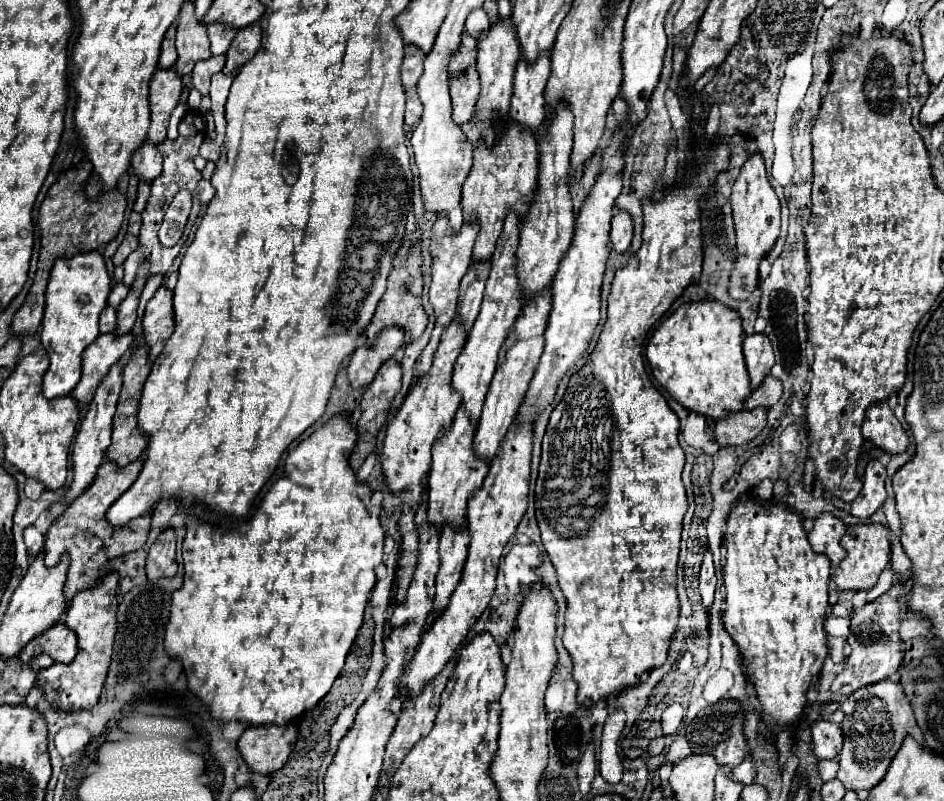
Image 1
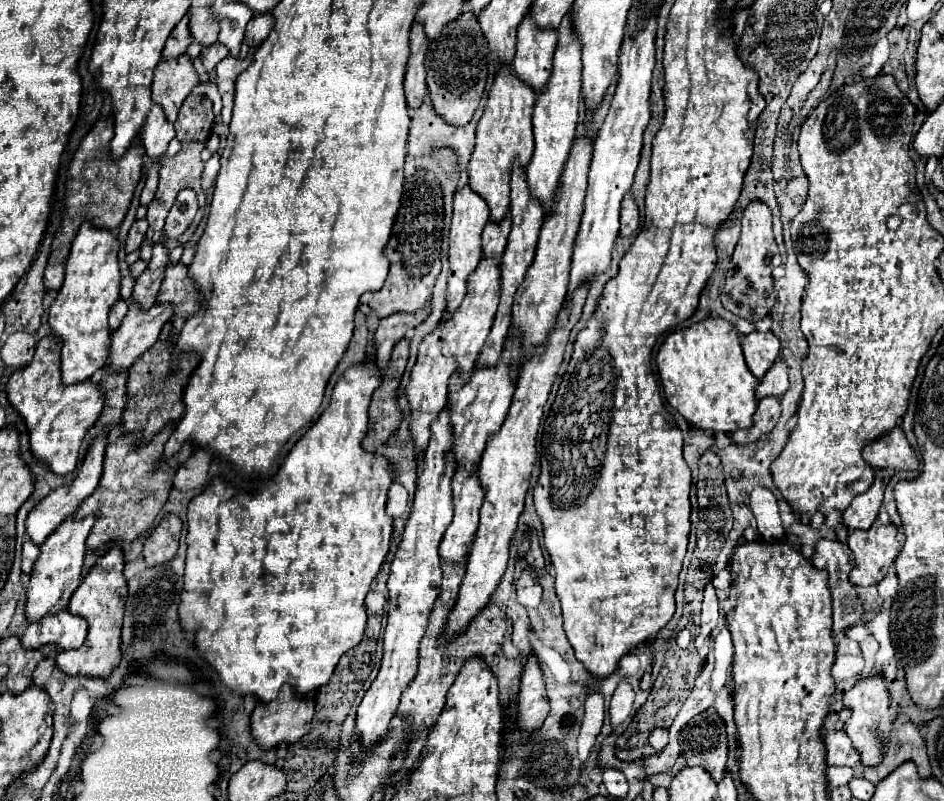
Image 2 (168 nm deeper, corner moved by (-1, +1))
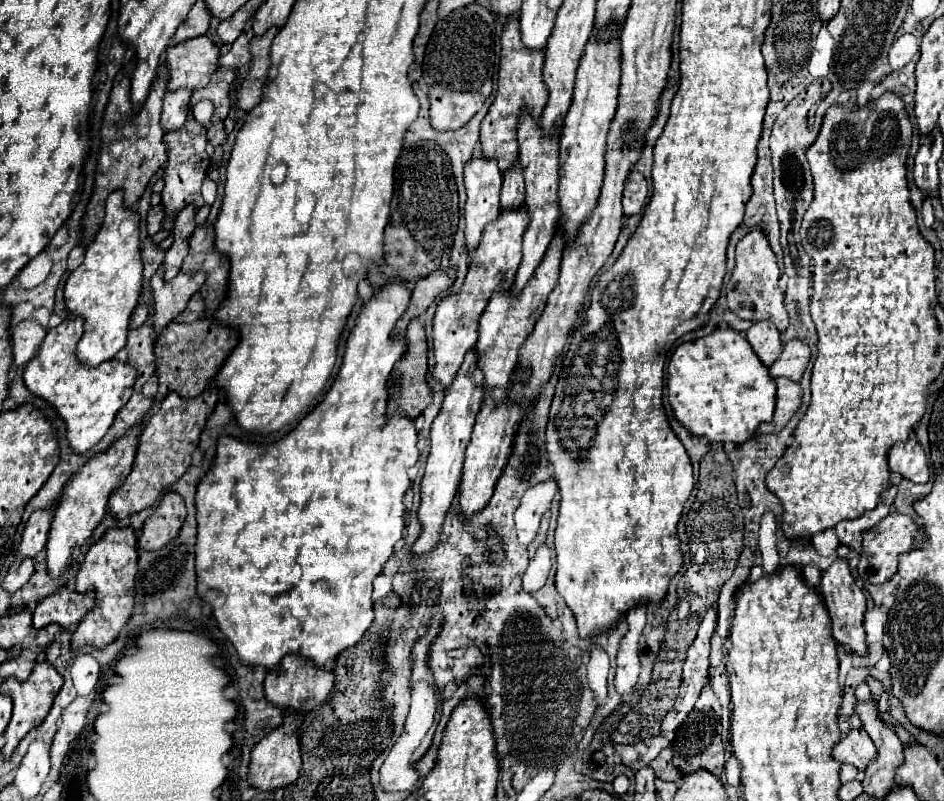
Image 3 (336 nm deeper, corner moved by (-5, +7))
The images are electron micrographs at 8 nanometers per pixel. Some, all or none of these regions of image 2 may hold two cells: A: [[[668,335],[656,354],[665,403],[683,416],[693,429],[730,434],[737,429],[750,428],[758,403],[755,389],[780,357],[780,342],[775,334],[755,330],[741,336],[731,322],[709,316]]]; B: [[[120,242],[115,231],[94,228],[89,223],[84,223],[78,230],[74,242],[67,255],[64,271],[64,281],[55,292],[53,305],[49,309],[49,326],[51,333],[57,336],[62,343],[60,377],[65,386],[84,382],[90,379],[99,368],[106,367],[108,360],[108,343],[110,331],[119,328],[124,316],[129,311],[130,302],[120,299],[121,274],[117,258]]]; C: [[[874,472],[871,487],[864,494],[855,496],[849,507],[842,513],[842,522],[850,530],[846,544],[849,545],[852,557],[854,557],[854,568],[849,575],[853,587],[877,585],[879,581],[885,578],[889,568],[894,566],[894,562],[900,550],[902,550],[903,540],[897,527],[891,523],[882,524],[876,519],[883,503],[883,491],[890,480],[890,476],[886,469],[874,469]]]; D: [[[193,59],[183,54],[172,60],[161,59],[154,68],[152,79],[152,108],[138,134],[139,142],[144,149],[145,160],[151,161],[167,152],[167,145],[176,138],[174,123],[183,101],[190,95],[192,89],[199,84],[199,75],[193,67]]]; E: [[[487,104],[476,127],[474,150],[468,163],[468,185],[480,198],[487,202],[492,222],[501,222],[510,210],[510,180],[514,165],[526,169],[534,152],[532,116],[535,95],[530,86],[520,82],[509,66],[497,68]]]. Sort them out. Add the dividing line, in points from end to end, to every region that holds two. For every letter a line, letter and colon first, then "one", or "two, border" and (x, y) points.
A: two, border (741, 336), (740, 345), (744, 362), (759, 380)
B: two, border (119, 298), (107, 314), (110, 330)
C: two, border (876, 519), (867, 528), (849, 529)
D: two, border (152, 103), (156, 103), (162, 109), (164, 117), (173, 124)
E: one

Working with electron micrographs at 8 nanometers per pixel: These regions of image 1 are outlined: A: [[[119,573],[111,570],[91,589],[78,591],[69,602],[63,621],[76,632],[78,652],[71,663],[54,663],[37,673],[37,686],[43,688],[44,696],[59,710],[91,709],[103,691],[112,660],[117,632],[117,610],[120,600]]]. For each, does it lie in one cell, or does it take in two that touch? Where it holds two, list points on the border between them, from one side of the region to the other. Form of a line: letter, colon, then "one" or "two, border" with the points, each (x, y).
A: one

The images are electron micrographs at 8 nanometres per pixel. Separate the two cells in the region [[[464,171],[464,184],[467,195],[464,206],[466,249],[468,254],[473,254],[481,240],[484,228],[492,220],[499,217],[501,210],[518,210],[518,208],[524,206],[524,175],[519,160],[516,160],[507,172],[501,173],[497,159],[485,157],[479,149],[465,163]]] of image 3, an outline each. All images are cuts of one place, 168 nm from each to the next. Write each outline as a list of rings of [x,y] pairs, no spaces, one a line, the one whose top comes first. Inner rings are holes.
[[[481,150],[476,153],[465,163],[464,184],[466,188],[465,202],[465,238],[466,249],[468,254],[473,254],[481,240],[484,228],[499,217],[500,209],[500,191],[502,189],[502,173],[498,167],[496,158],[485,157]]]
[[[519,160],[502,173],[502,189],[500,191],[500,209],[502,211],[518,210],[524,206],[524,175]]]

